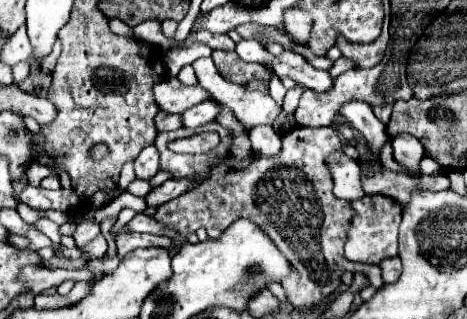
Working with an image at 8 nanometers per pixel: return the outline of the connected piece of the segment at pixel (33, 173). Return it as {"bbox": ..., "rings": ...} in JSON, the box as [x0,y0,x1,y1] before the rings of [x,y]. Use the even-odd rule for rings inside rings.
{"bbox":[28,161,52,185],"rings":[[[32,161],[30,167],[28,167],[28,181],[32,185],[40,185],[40,181],[44,177],[50,177],[50,175],[52,175],[52,169],[46,167],[46,165],[42,165],[42,163],[38,163],[38,161]]]}

